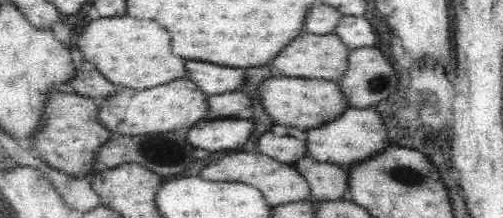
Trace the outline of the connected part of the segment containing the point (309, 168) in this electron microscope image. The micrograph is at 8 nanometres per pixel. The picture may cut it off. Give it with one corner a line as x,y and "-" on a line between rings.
307,154
293,162
292,167
308,182
310,199
316,201
338,200
349,189
346,170
341,165
318,162

